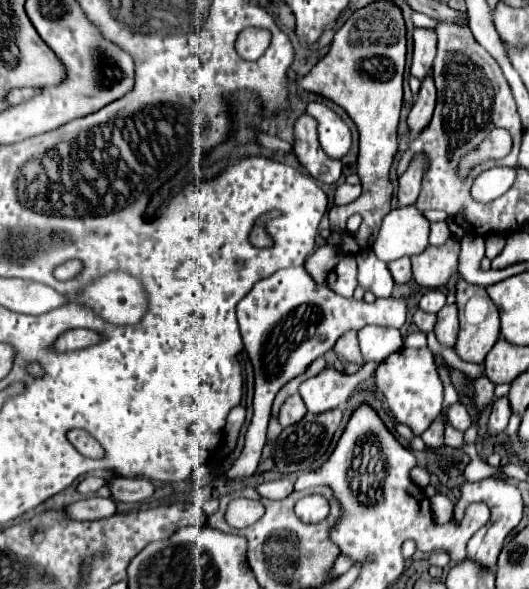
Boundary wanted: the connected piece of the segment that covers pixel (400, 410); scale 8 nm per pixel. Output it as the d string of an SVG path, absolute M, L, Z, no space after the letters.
M402 347L400 351L392 353L386 361L382 361L376 371L376 391L384 395L392 415L400 423L406 423L414 431L414 435L422 435L442 411L444 383L438 375L434 355L428 347L422 349Z

